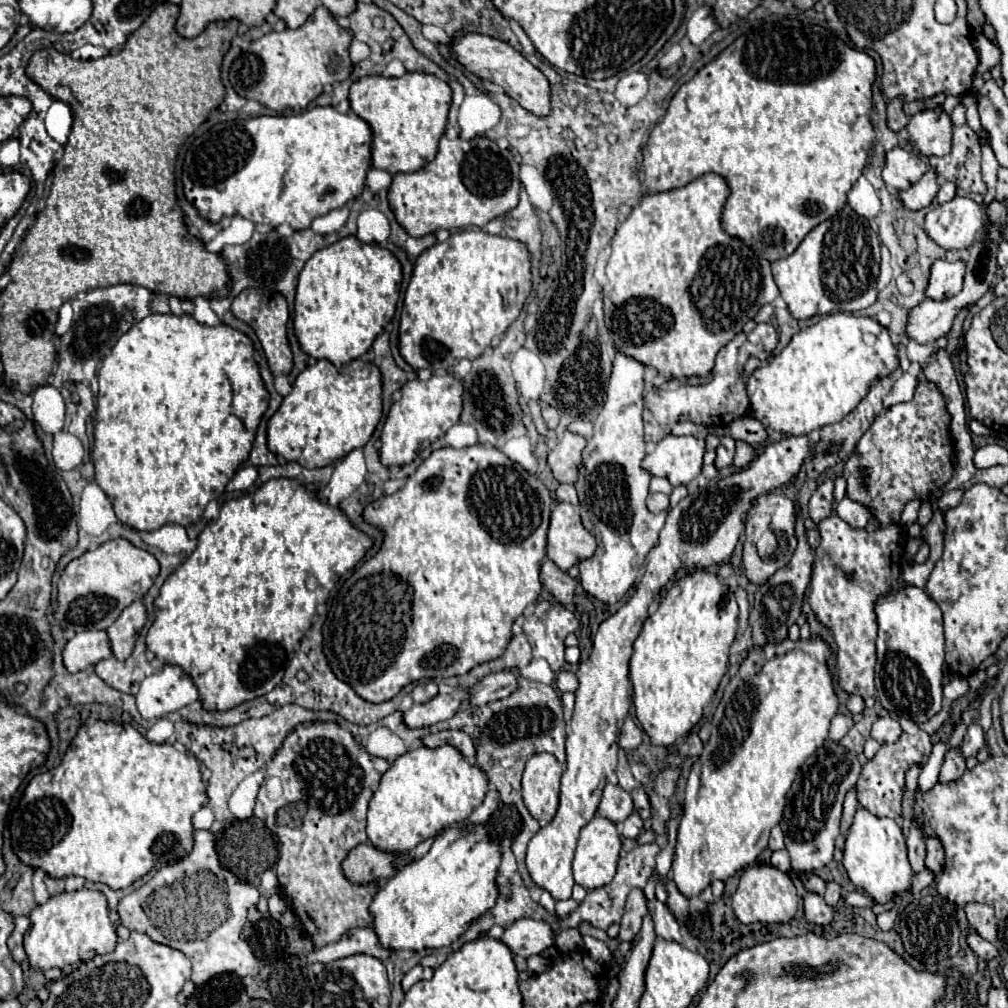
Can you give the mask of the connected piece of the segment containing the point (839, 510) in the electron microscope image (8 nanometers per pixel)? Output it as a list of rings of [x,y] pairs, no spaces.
[[[844,497],[844,499],[836,505],[836,515],[838,515],[840,519],[844,519],[850,527],[856,527],[856,529],[864,529],[864,527],[868,525],[868,521],[872,519],[870,511],[868,511],[864,505],[860,505],[860,503],[856,503],[856,501],[850,501],[848,497]]]

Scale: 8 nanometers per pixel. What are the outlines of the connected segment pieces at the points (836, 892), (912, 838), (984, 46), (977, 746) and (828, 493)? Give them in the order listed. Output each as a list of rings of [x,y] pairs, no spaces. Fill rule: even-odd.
[[[832,881],[832,883],[828,883],[826,893],[824,893],[824,901],[826,901],[828,905],[832,905],[832,907],[834,907],[834,905],[840,901],[840,897],[842,897],[842,895],[840,895],[840,885],[838,885],[838,883],[834,883],[834,881]]]
[[[912,823],[910,835],[906,839],[908,847],[908,861],[914,873],[920,873],[924,869],[924,859],[926,859],[926,845],[924,845],[924,835],[920,831],[920,823]]]
[[[984,35],[974,37],[974,43],[972,43],[972,45],[976,47],[976,53],[978,53],[976,73],[982,75],[982,73],[990,71],[994,65],[1000,63],[1000,49],[998,49],[994,43],[990,43]]]
[[[972,723],[970,727],[968,727],[968,731],[966,731],[966,737],[964,737],[964,741],[962,741],[962,755],[964,757],[970,757],[970,755],[976,755],[982,747],[984,747],[984,743],[986,743],[986,739],[984,739],[984,731],[982,731],[982,727],[978,725],[978,723]]]
[[[824,479],[822,483],[818,483],[816,491],[810,497],[810,519],[814,523],[820,523],[824,517],[828,517],[834,509],[834,479]]]

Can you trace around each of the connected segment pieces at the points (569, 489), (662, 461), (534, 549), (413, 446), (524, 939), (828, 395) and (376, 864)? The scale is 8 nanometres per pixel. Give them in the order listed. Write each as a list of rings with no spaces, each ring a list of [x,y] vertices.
[[[560,485],[560,487],[556,489],[556,499],[558,499],[558,501],[572,503],[572,505],[578,505],[578,503],[580,503],[574,485]]]
[[[666,435],[642,461],[642,467],[656,477],[666,477],[674,487],[688,485],[702,471],[704,441],[696,437]]]
[[[472,445],[466,449],[452,449],[452,447],[442,447],[432,451],[422,465],[416,469],[414,475],[408,477],[406,485],[398,489],[394,495],[384,497],[382,501],[372,501],[366,505],[362,519],[366,523],[376,525],[380,531],[384,531],[384,541],[374,557],[364,561],[340,587],[338,595],[334,597],[328,617],[322,625],[322,637],[324,637],[324,655],[334,671],[334,675],[348,683],[364,701],[368,703],[382,703],[392,697],[396,697],[408,683],[422,681],[422,679],[446,679],[454,675],[464,675],[472,667],[494,661],[498,659],[508,641],[510,641],[510,629],[516,617],[522,615],[522,611],[540,599],[540,561],[546,555],[546,531],[550,523],[550,509],[552,509],[552,499],[548,489],[528,471],[524,471],[518,463],[508,459],[504,453],[492,449],[492,447],[482,447],[482,445]]]
[[[432,375],[428,381],[408,381],[400,389],[400,399],[392,403],[382,435],[380,435],[380,463],[384,467],[394,465],[406,465],[416,459],[416,455],[426,449],[432,441],[442,437],[452,425],[458,423],[458,417],[462,413],[462,381],[454,375]]]
[[[518,919],[510,927],[506,927],[502,941],[512,949],[514,955],[530,957],[538,955],[554,943],[556,931],[546,921],[536,919]]]
[[[852,313],[824,315],[816,325],[796,333],[778,355],[772,355],[748,375],[746,393],[750,399],[750,411],[764,427],[786,435],[806,435],[828,423],[838,423],[844,419],[844,415],[848,415],[866,397],[870,383],[890,375],[896,367],[898,359],[894,343],[880,323]]]
[[[356,845],[348,855],[344,857],[344,863],[340,865],[348,881],[352,883],[370,883],[374,879],[388,879],[396,873],[394,869],[394,855],[382,853],[374,849],[372,845]]]

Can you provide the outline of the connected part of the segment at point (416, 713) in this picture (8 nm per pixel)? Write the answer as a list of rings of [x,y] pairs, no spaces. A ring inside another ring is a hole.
[[[458,687],[452,695],[436,695],[432,701],[422,705],[412,705],[408,711],[404,711],[404,725],[408,729],[420,729],[434,725],[438,721],[450,719],[462,703],[468,701],[468,689]]]

